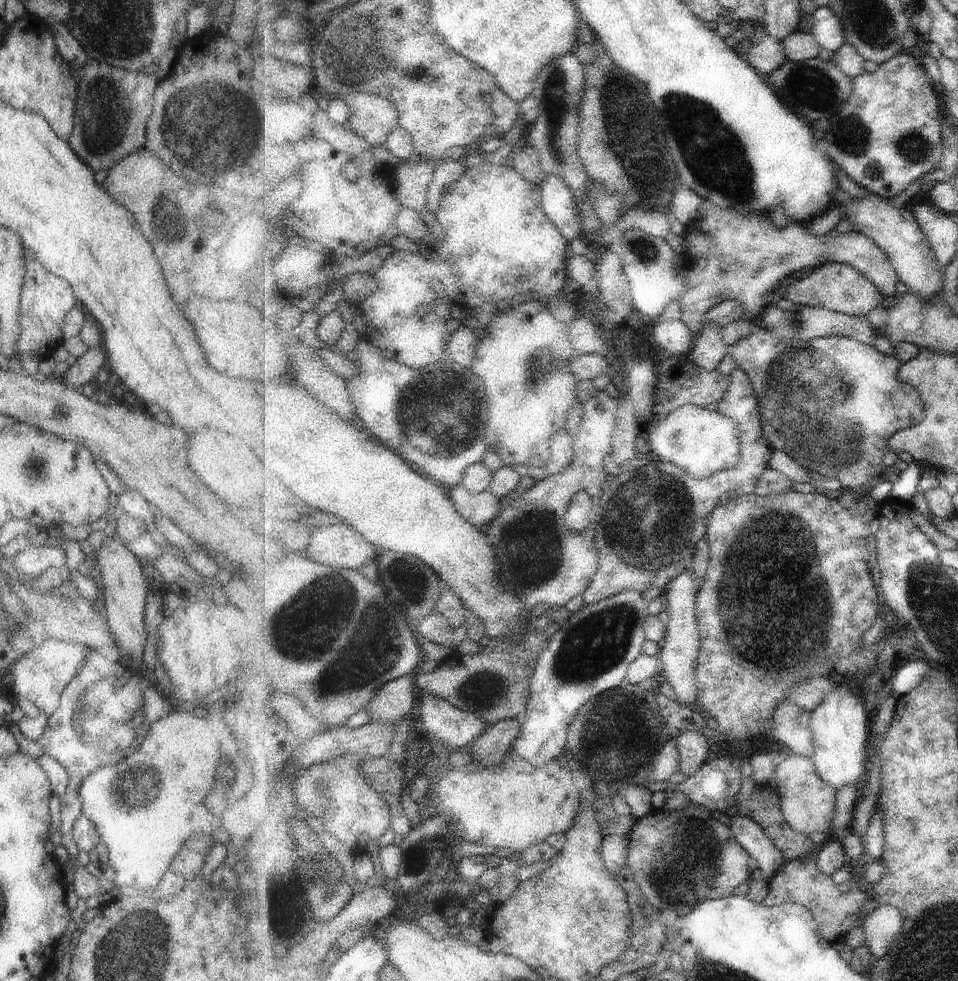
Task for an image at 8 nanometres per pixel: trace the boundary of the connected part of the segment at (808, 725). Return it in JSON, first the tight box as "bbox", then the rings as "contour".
{"bbox":[771,700,814,757],"contour":[[[787,700],[779,703],[773,712],[771,736],[800,757],[814,754],[812,712],[792,705]]]}

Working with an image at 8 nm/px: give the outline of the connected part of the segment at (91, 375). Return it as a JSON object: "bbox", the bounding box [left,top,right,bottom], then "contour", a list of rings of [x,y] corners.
{"bbox":[61,346,105,389],"contour":[[[101,346],[89,347],[64,372],[61,382],[74,389],[79,389],[83,384],[94,383],[103,362],[105,362],[105,351]]]}

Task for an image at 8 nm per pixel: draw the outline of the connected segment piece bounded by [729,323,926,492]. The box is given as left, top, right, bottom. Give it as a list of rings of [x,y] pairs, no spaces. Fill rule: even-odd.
[[[759,323],[757,332],[754,332],[747,338],[743,337],[739,342],[729,347],[729,354],[737,366],[749,375],[754,392],[760,402],[761,422],[764,428],[763,434],[768,438],[772,449],[785,452],[785,454],[795,459],[801,466],[814,471],[817,477],[837,479],[845,490],[869,492],[876,481],[884,478],[887,466],[883,464],[883,454],[887,454],[887,442],[889,442],[889,439],[897,431],[921,424],[926,415],[920,392],[913,385],[900,380],[899,372],[902,362],[895,356],[892,357],[891,355],[887,356],[879,353],[873,345],[868,345],[849,337],[834,336],[819,337],[810,341],[797,341],[796,339],[784,341]]]

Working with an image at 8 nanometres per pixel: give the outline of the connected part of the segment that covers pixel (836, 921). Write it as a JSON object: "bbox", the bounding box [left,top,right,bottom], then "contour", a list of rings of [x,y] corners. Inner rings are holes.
{"bbox":[762,854,871,943],"contour":[[[815,854],[783,863],[783,866],[767,880],[769,894],[762,902],[769,907],[785,903],[797,903],[811,910],[819,926],[819,934],[829,942],[837,943],[845,940],[848,932],[854,928],[863,928],[867,915],[863,912],[865,902],[871,898],[863,888],[841,890],[840,885],[833,882],[831,875],[825,874],[816,861]]]}

